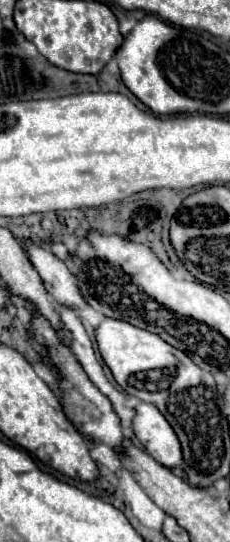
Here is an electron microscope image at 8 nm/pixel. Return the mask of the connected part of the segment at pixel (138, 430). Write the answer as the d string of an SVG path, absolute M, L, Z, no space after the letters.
M139 403L133 419L135 437L141 441L145 451L163 467L181 467L183 453L179 439L167 419L151 403Z

